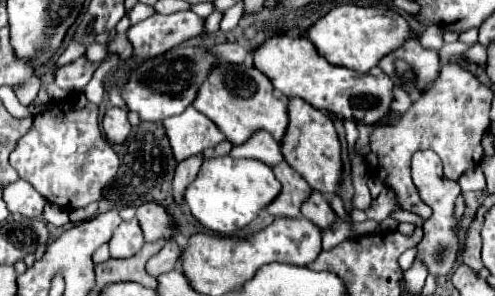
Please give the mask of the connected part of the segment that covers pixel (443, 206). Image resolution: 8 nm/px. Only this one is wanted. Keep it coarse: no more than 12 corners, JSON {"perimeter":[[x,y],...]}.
{"perimeter":[[434,152],[412,156],[411,176],[434,210],[416,260],[436,278],[458,266],[458,182]]}

